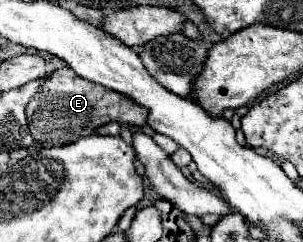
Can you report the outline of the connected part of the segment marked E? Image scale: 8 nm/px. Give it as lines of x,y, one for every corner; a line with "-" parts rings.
69,67
53,71
47,83
43,83
43,87
35,93
35,97
27,105
29,131
33,139
43,147
75,143
77,139
95,133
97,127
111,121
143,127
147,123
147,115
149,111
139,103
135,103
133,99
123,97
107,87
85,81
79,75
75,75
75,71
71,71

